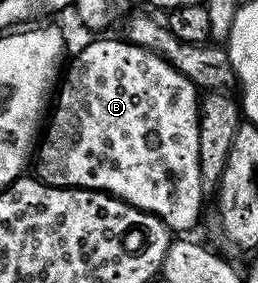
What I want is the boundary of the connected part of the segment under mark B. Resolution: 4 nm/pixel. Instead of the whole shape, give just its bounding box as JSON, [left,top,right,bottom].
[33,38,205,233]

